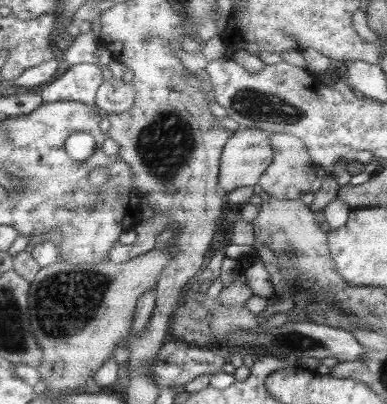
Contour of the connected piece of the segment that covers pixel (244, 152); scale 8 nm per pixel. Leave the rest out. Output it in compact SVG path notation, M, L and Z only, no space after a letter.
M261 129L235 130L224 143L224 150L219 157L217 185L223 195L237 187L249 187L255 185L258 177L267 168L272 160L271 147L269 146L269 134Z

